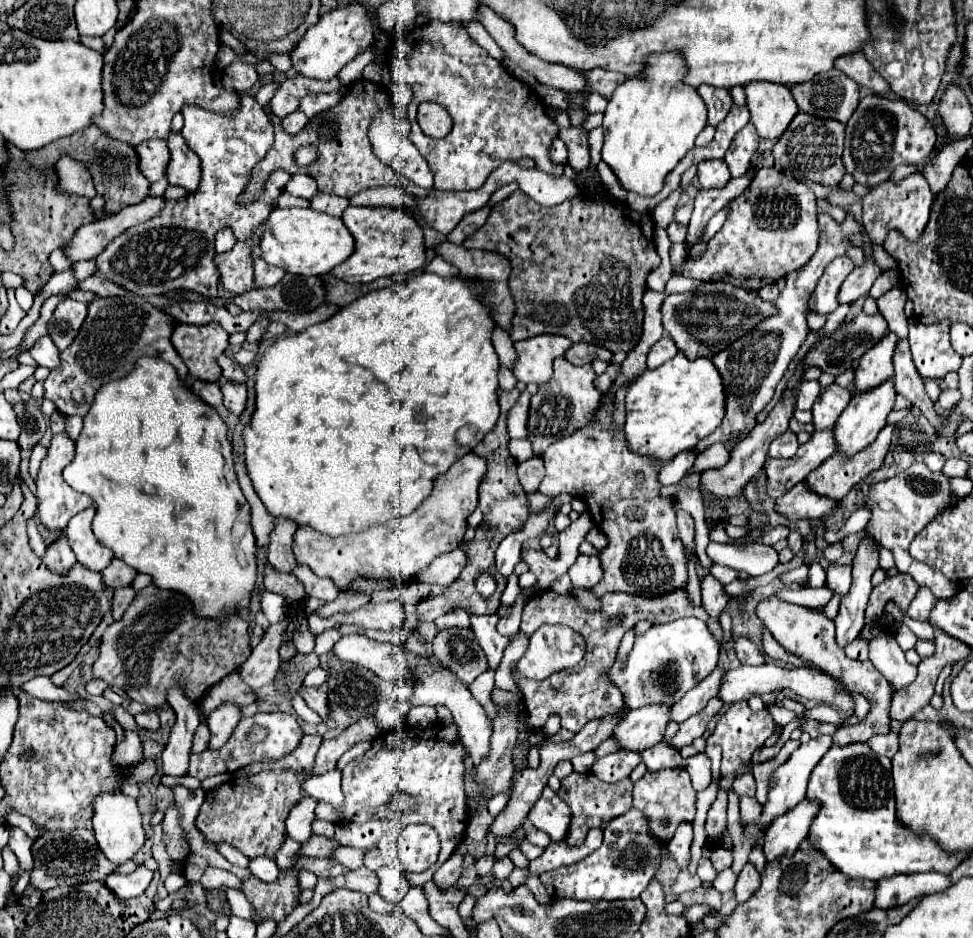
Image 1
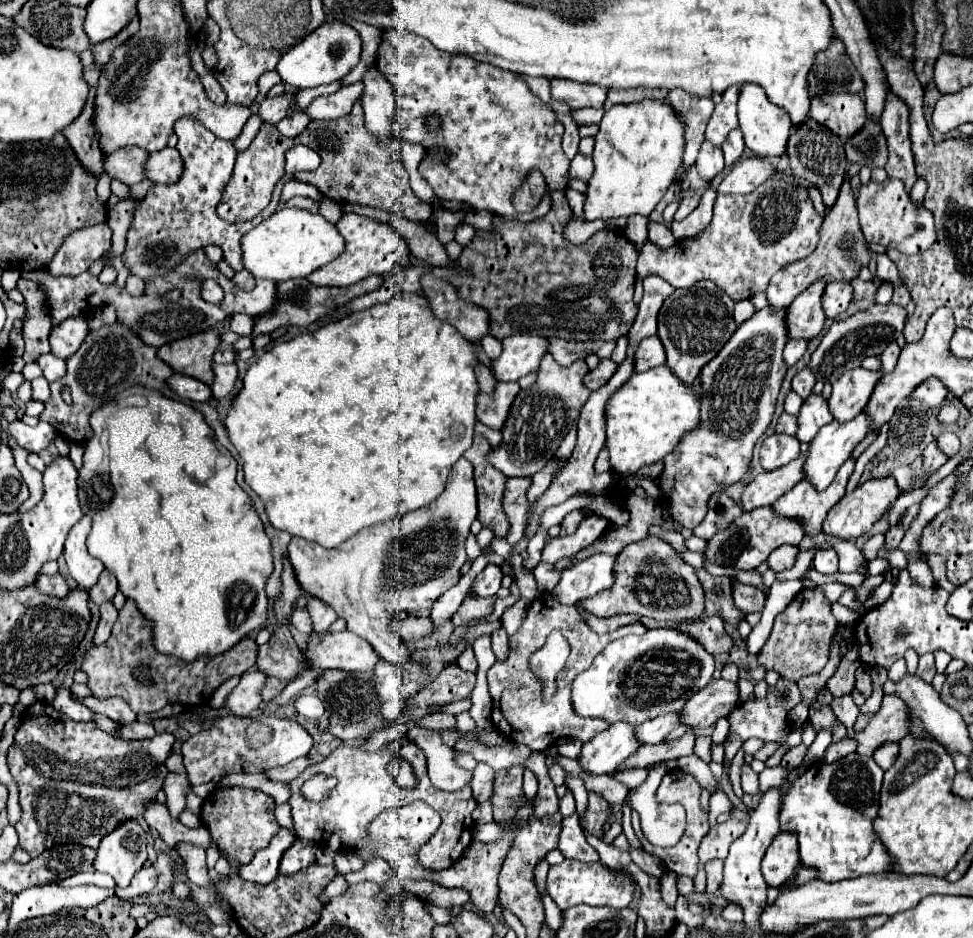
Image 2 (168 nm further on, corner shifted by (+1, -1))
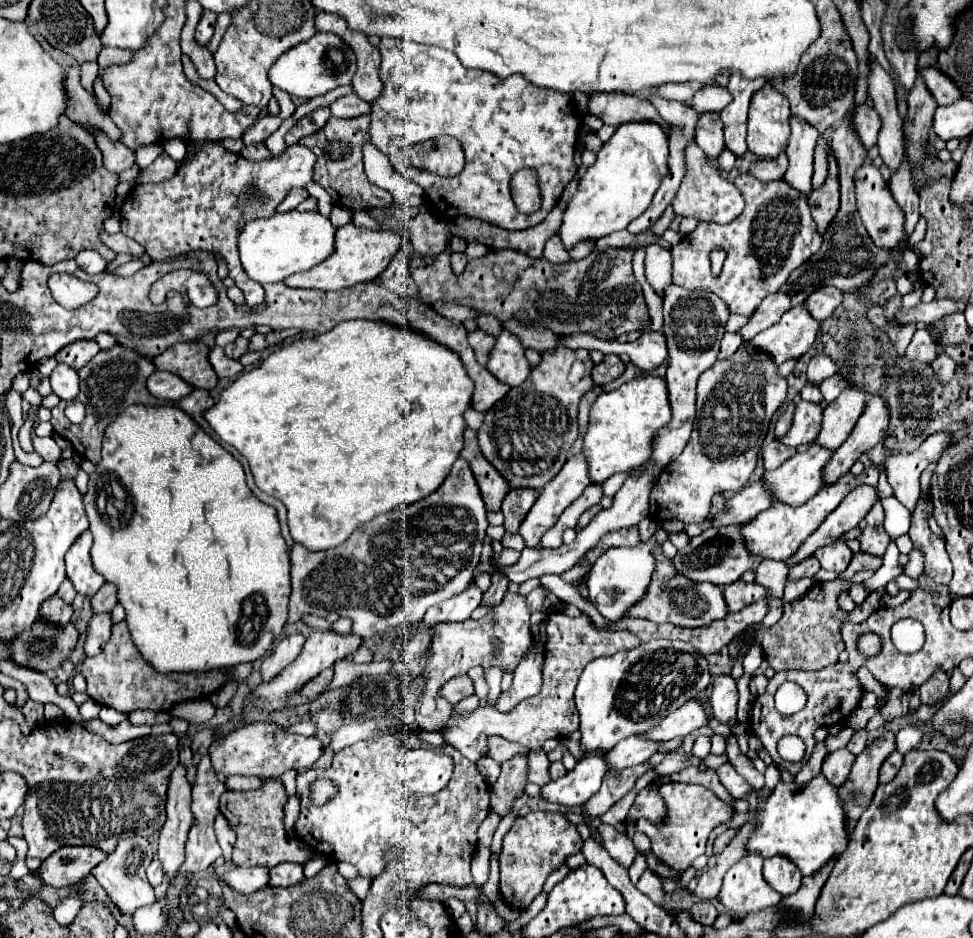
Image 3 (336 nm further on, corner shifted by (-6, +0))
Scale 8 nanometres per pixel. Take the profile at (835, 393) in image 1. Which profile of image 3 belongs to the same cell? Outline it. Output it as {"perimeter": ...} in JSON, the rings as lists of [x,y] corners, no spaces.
{"perimeter":[[[799,402],[795,408],[795,418],[791,430],[781,438],[787,446],[801,446],[801,444],[811,444],[819,436],[821,428],[821,418],[823,418],[823,408],[813,402]]]}

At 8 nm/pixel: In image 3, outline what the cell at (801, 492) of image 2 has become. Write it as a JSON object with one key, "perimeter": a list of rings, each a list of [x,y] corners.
{"perimeter":[[[869,467],[863,471],[864,477],[859,480],[859,476],[847,472],[843,474],[837,482],[823,486],[823,490],[819,490],[819,494],[815,494],[815,498],[809,498],[805,504],[801,506],[789,506],[785,502],[775,502],[771,508],[767,508],[765,512],[761,512],[755,520],[751,520],[749,524],[743,526],[743,538],[747,542],[747,546],[751,546],[751,552],[755,554],[763,554],[763,558],[775,558],[775,560],[789,560],[799,546],[823,524],[823,520],[839,506],[839,502],[860,484],[876,486],[879,479],[879,468]]]}

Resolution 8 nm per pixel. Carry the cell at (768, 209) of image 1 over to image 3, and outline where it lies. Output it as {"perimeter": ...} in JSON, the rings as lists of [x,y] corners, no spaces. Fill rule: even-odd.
{"perimeter":[[[741,174],[733,184],[745,198],[745,210],[729,224],[701,222],[695,232],[687,234],[677,246],[673,246],[673,284],[689,290],[715,290],[733,314],[753,314],[767,294],[773,294],[783,286],[795,266],[801,266],[815,254],[815,250],[819,250],[823,238],[811,218],[807,196],[787,186],[783,180],[759,182],[749,178],[749,174]],[[715,248],[727,252],[719,278],[711,276],[709,254]]]}

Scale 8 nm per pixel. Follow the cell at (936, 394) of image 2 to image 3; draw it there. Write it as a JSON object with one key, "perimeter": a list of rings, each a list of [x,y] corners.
{"perimeter":[[[939,354],[939,358],[937,358],[931,366],[933,366],[933,372],[935,372],[935,376],[937,376],[937,382],[945,386],[945,384],[949,384],[951,378],[955,376],[957,362],[951,360],[951,358],[945,356],[945,354]]]}

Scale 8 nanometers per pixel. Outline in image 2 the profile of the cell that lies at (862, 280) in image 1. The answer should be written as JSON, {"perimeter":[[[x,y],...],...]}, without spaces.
{"perimeter":[[[828,283],[822,295],[822,307],[824,307],[824,315],[834,319],[840,313],[846,311],[846,307],[850,305],[852,299],[852,285],[850,283]]]}

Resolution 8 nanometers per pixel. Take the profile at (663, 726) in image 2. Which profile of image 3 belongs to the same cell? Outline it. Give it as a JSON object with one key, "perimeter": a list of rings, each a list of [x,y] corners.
{"perimeter":[[[633,734],[631,738],[625,738],[623,742],[619,742],[607,756],[609,768],[627,768],[627,766],[635,766],[641,762],[647,762],[655,752],[659,752],[663,742],[651,740],[643,734]]]}

